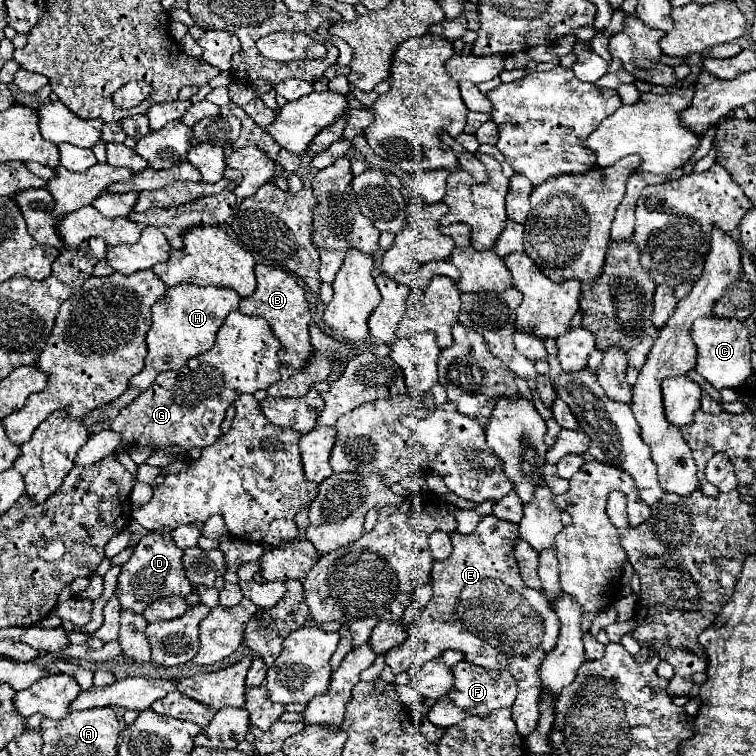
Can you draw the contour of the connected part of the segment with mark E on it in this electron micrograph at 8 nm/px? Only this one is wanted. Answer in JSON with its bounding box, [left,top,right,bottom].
[380,515,560,737]

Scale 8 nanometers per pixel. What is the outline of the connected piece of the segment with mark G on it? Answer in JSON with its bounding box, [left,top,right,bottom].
[112,311,280,453]

